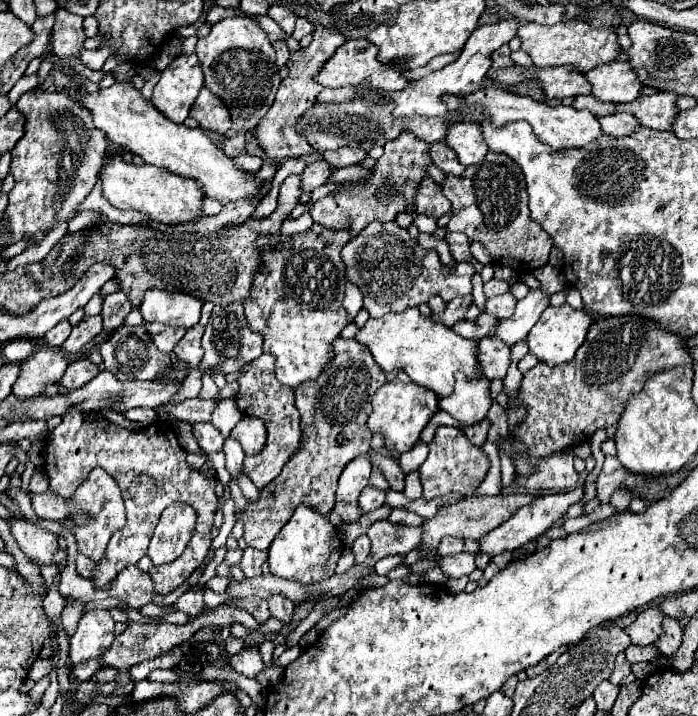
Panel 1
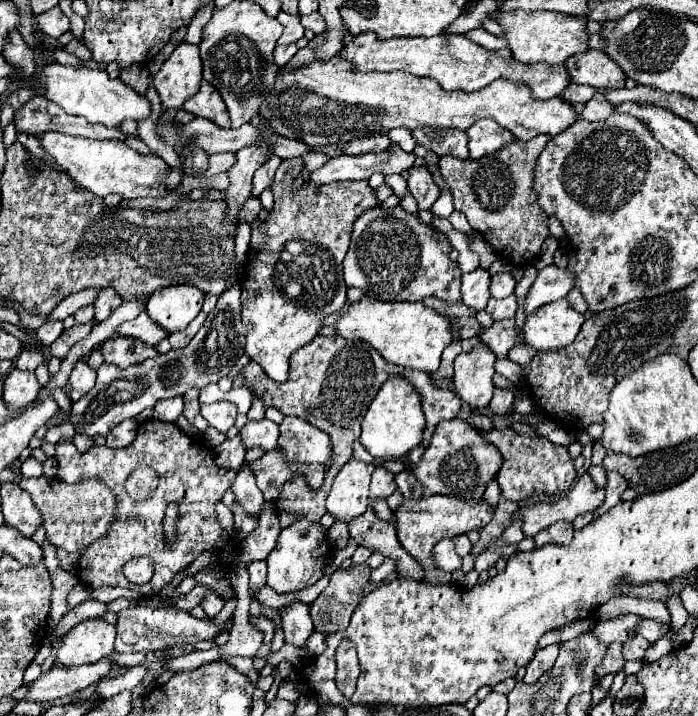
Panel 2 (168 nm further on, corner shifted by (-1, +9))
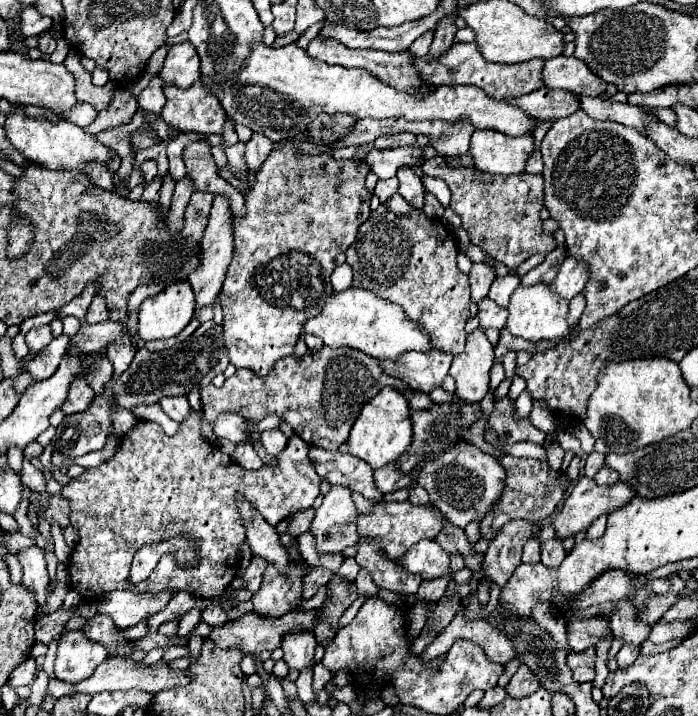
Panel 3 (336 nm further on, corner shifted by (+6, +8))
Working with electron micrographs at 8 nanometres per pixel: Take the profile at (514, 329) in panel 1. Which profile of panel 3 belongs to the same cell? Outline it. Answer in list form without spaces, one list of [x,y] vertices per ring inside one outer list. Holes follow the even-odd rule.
[[[568,256],[562,262],[562,266],[558,270],[558,276],[550,286],[562,298],[572,300],[576,294],[580,294],[584,290],[584,284],[588,282],[588,276],[590,276],[588,264],[576,260],[574,256]]]

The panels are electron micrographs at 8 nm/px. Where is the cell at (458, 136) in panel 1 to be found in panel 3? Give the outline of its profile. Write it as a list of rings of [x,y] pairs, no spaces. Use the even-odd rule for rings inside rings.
[[[476,130],[470,142],[476,168],[490,174],[520,174],[526,160],[534,154],[534,136],[506,136],[496,130]]]

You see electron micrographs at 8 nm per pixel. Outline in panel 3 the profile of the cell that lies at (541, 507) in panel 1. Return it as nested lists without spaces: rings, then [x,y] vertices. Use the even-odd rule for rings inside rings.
[[[582,476],[578,480],[578,484],[574,486],[574,492],[564,502],[564,508],[554,518],[554,530],[556,530],[558,538],[568,538],[568,536],[576,536],[578,532],[586,532],[596,518],[600,518],[602,514],[610,514],[610,512],[626,506],[632,498],[636,498],[636,492],[626,482],[616,482],[612,486],[598,486],[592,478]]]

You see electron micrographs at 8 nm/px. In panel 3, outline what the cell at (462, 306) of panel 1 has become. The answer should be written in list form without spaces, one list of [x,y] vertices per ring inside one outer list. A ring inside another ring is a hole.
[[[478,262],[478,264],[472,266],[472,270],[470,270],[468,276],[470,276],[472,300],[480,302],[482,298],[486,298],[486,294],[490,290],[490,284],[496,278],[496,270],[490,264],[486,264],[486,262]]]

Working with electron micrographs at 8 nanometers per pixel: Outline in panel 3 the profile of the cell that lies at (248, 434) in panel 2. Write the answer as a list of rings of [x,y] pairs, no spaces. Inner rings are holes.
[[[268,430],[268,432],[262,432],[260,442],[270,456],[278,456],[286,448],[288,438],[280,430]]]

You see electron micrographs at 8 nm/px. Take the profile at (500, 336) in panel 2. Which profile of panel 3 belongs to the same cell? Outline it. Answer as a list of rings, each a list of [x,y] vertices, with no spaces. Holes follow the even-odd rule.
[[[506,328],[502,330],[502,334],[500,334],[500,344],[494,348],[496,350],[496,360],[498,362],[502,362],[502,356],[508,352],[508,350],[516,350],[516,352],[520,352],[520,350],[526,350],[526,352],[530,352],[530,354],[534,354],[534,352],[538,352],[538,350],[546,350],[546,348],[554,348],[558,342],[540,342],[540,344],[532,344],[530,340],[520,340],[520,338],[516,338],[516,336],[512,336]]]

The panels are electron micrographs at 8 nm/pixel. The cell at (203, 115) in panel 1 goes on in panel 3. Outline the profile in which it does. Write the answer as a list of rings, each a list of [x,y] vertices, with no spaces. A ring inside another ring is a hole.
[[[194,82],[188,90],[180,90],[172,84],[162,86],[166,104],[162,108],[162,118],[180,132],[198,134],[220,134],[224,128],[226,114],[210,92]]]

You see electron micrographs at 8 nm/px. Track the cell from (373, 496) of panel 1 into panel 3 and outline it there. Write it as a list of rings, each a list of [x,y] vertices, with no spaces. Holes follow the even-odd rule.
[[[392,462],[392,464],[384,466],[384,468],[378,468],[374,472],[374,478],[376,478],[376,488],[382,494],[396,492],[400,488],[410,488],[412,486],[412,474],[400,472],[400,468],[396,466],[396,462]]]

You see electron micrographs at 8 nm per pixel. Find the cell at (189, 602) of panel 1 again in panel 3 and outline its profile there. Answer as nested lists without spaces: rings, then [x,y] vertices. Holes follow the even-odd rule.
[[[212,604],[212,606],[208,606],[208,608],[204,610],[202,620],[204,620],[206,624],[210,624],[212,628],[216,628],[216,626],[220,626],[220,624],[228,622],[228,616],[226,616],[224,608],[220,608],[220,606],[214,606],[214,604]]]

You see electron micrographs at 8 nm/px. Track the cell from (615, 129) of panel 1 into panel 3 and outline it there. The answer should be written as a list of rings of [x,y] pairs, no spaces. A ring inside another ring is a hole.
[[[538,88],[536,92],[510,98],[508,104],[522,108],[524,112],[532,114],[538,120],[558,120],[566,118],[572,112],[578,110],[578,96],[564,90],[550,90],[550,88]]]

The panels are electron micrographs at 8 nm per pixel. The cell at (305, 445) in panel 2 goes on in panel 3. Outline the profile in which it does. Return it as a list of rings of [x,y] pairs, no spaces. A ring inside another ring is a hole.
[[[316,446],[310,448],[310,460],[316,472],[330,480],[330,484],[342,484],[350,490],[358,490],[366,500],[382,502],[384,494],[374,484],[374,470],[364,460]]]

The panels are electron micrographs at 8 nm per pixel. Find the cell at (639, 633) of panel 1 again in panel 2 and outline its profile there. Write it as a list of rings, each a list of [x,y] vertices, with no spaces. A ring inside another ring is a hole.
[[[621,615],[609,621],[601,621],[593,627],[593,633],[599,637],[601,643],[625,643],[627,639],[637,635],[637,625],[643,621],[643,617],[639,615]]]

